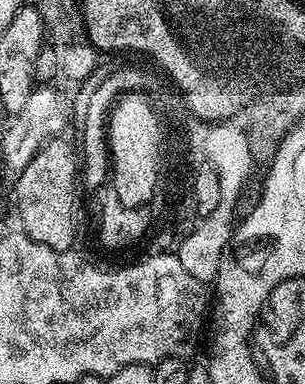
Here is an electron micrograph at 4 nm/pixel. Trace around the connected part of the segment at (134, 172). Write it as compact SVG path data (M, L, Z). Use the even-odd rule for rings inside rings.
M130 93L120 96L108 116L108 154L110 186L118 193L118 201L122 201L122 205L133 207L136 203L144 203L147 195L152 195L152 179L156 174L156 145L158 145L158 132L154 129L151 111L143 101L135 99Z

